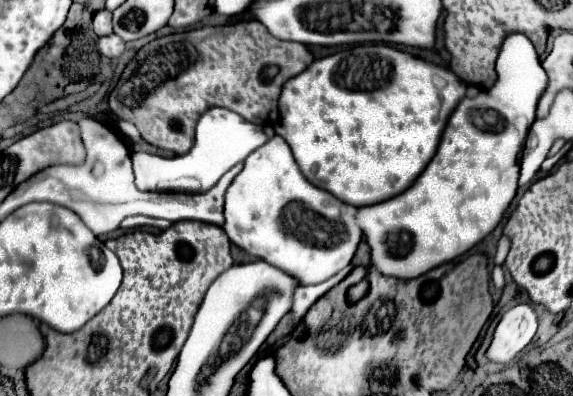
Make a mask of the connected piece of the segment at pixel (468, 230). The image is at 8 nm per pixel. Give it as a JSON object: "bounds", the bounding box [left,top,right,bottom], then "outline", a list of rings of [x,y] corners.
{"bounds":[356,33,548,279],"outline":[[[512,33],[504,39],[495,70],[498,79],[490,89],[478,93],[474,101],[462,99],[458,103],[444,129],[434,159],[414,181],[414,185],[380,205],[358,209],[356,219],[372,249],[372,265],[382,275],[414,279],[458,255],[464,255],[478,241],[482,241],[494,231],[494,227],[502,221],[506,209],[510,207],[512,199],[516,197],[524,137],[532,121],[536,119],[536,103],[548,81],[540,65],[538,53],[534,51],[534,45],[522,33]]]}

